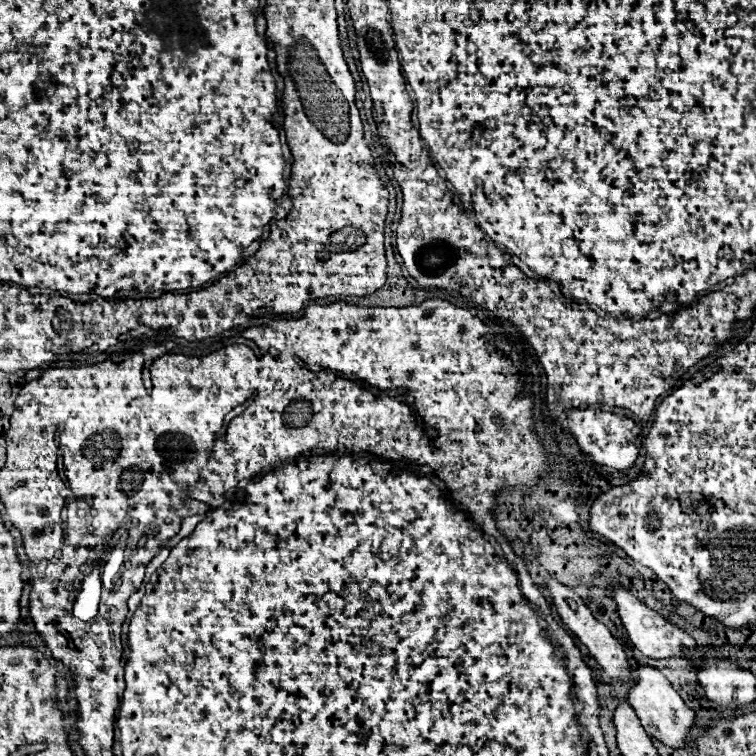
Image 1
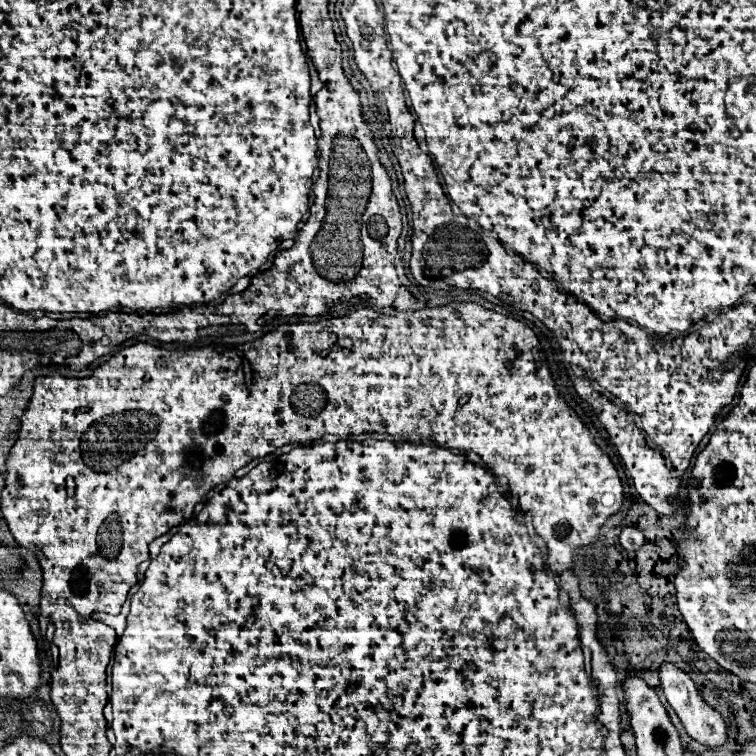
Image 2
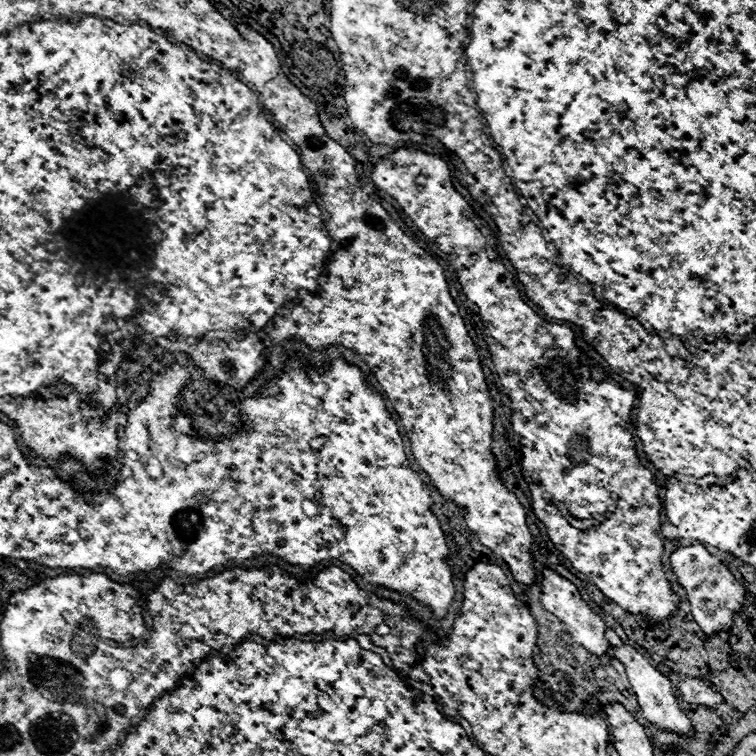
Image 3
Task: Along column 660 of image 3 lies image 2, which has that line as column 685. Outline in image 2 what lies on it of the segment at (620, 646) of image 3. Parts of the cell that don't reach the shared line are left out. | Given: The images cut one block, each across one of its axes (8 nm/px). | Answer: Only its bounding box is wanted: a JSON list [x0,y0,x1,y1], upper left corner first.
[660,664,728,750]

